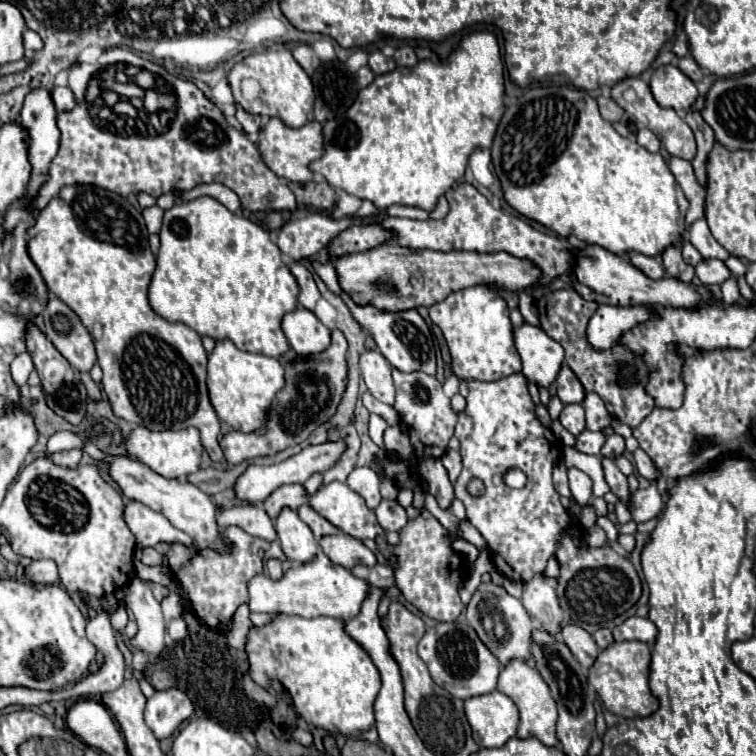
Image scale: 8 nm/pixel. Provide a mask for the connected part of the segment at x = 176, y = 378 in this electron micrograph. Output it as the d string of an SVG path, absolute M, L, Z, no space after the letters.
M66 185L62 187L60 195L54 197L46 209L42 209L36 217L36 223L28 229L28 253L30 253L30 259L34 261L34 265L38 267L38 271L42 273L42 279L46 281L46 287L50 289L50 293L54 293L58 299L62 299L78 317L80 321L84 323L84 327L88 329L92 338L95 340L96 355L98 355L98 363L104 371L104 377L102 377L102 385L104 385L104 391L112 403L112 409L114 409L114 415L116 417L122 417L130 423L138 423L142 427L148 427L152 431L164 431L164 429L184 429L184 427L196 427L202 435L202 443L204 443L204 449L208 451L210 459L214 463L226 463L224 461L224 451L220 449L218 441L216 441L216 435L220 431L220 423L218 423L218 417L214 413L214 407L210 405L208 401L208 391L206 391L206 351L202 347L202 341L200 341L200 335L190 329L188 325L184 323L172 323L172 321L166 321L162 319L160 315L156 315L148 303L148 285L150 285L150 279L152 279L152 273L154 273L154 267L156 267L156 259L154 255L150 253L150 247L148 247L148 231L146 231L146 225L144 225L144 219L142 219L142 213L138 207L134 207L132 203L128 203L124 197L120 197L118 193L112 193L108 189L102 189L102 187L96 187L96 185Z

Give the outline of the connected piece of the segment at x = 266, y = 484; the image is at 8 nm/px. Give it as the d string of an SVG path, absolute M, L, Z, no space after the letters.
M324 441L320 445L310 445L304 451L300 451L298 455L292 455L290 459L278 463L278 465L268 465L268 467L260 467L260 465L250 465L236 481L234 489L236 495L248 503L258 503L264 501L274 489L278 489L284 483L304 483L312 473L324 473L328 469L332 469L340 457L346 451L346 441Z

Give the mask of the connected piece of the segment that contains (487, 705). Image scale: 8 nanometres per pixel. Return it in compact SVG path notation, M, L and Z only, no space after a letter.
M492 691L486 695L470 697L464 701L464 709L466 709L466 719L472 727L472 737L474 737L474 741L478 741L480 747L502 747L508 739L512 739L516 735L518 709L516 709L514 701L510 697L506 697L504 693Z

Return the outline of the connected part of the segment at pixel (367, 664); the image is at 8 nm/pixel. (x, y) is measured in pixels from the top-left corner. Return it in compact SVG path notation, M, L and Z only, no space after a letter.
M276 615L264 627L252 627L246 637L246 655L250 661L248 675L264 689L272 687L272 681L284 685L296 703L296 711L304 721L312 723L318 729L340 733L340 735L360 735L362 731L374 725L374 699L382 687L380 673L360 643L356 643L344 629L342 619L334 617L316 617L302 619L292 615Z

